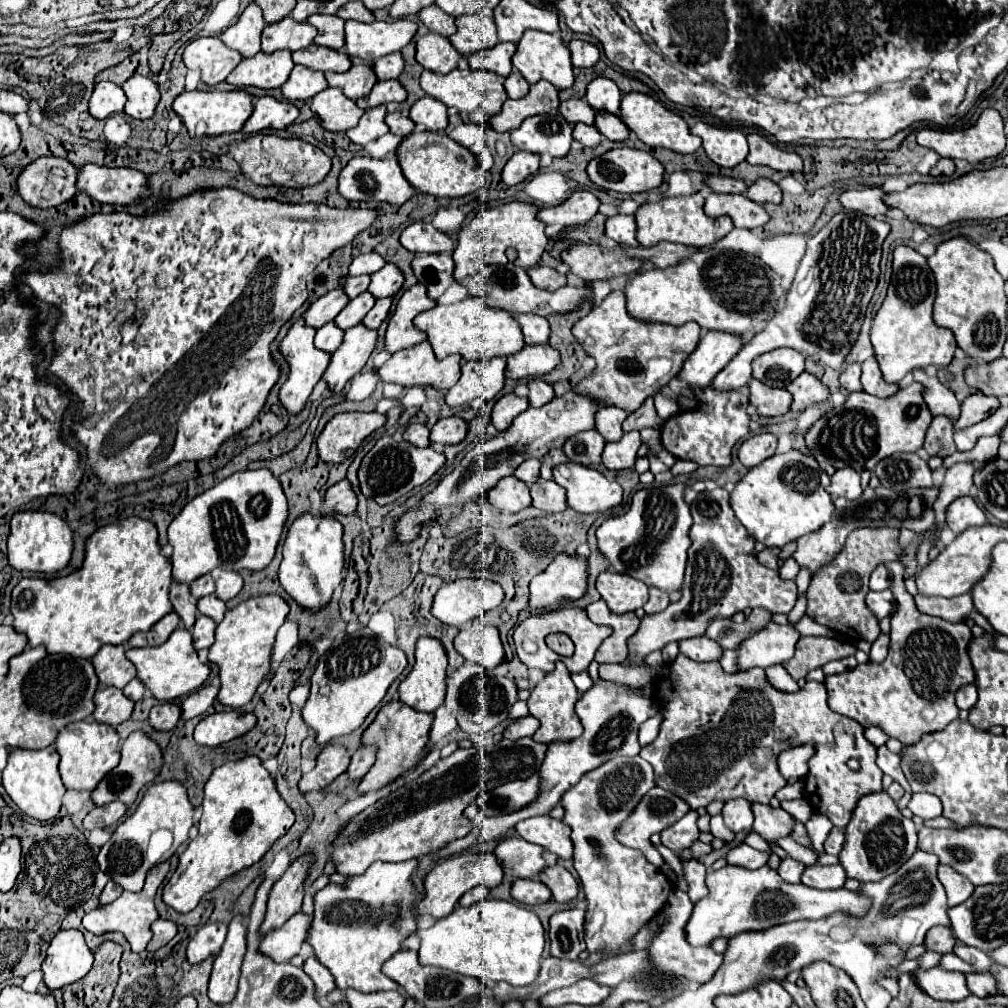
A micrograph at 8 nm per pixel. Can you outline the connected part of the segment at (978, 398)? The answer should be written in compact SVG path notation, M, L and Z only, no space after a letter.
M973 393L969 395L963 403L961 403L961 417L955 423L955 429L965 429L969 425L975 425L983 419L987 419L997 407L1001 405L1001 401L997 397L991 395L983 395L983 393Z

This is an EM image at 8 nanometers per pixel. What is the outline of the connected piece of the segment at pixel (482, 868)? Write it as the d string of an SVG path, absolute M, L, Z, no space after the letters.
M463 853L459 857L451 857L451 859L445 859L443 863L435 865L427 877L423 879L423 887L425 887L425 893L423 897L415 903L415 909L417 909L417 915L431 915L433 919L443 919L447 917L459 897L463 893L467 893L469 889L477 887L477 885L485 885L487 889L493 889L501 883L503 879L503 869L499 869L499 861L495 859L495 855L491 853L485 853L485 855L473 855L473 853Z

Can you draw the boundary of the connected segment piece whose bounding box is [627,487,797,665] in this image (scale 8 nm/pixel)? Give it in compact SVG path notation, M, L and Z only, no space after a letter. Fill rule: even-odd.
M721 487L703 491L691 503L693 527L691 547L685 571L683 595L663 613L645 615L639 631L629 639L629 665L645 665L645 655L663 649L669 641L681 641L703 635L707 625L719 617L733 617L737 611L761 607L769 613L789 613L797 601L795 581L783 581L775 569L757 563L753 555L755 541L735 517L729 505L729 493Z

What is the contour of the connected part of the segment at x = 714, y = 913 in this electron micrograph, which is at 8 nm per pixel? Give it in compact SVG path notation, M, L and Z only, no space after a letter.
M727 865L719 871L707 873L705 885L709 889L707 897L699 899L693 907L693 913L685 925L687 941L693 947L709 947L713 939L725 937L731 939L743 931L763 931L773 925L799 921L799 919L823 919L835 911L843 911L849 915L863 915L867 913L871 901L863 897L859 891L835 889L835 891L821 891L807 887L803 883L791 885L779 877L777 871L763 865L761 869L749 871L743 867Z

